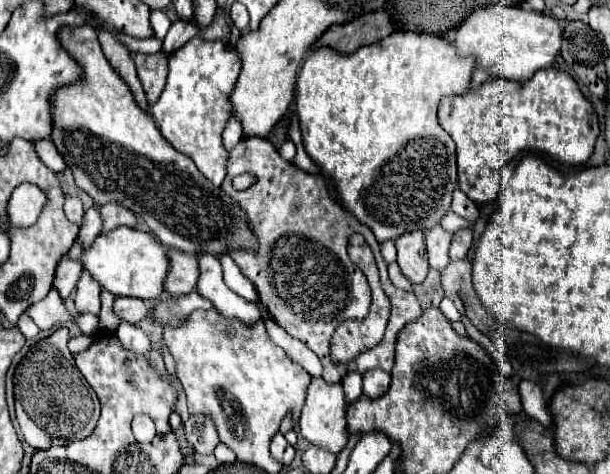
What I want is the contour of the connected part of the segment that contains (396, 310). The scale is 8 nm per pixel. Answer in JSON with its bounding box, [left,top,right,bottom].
[224,139,422,385]

